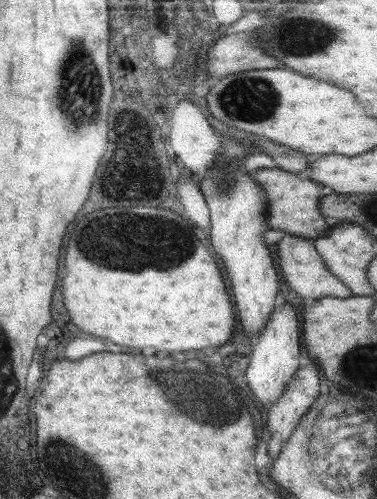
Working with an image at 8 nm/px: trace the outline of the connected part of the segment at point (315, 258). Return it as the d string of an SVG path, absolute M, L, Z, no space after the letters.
M286 234L279 243L277 243L279 252L279 265L286 279L286 285L294 291L297 297L312 302L319 298L331 296L337 298L346 298L353 296L351 289L341 282L323 261L323 258L317 252L315 242L312 239Z

